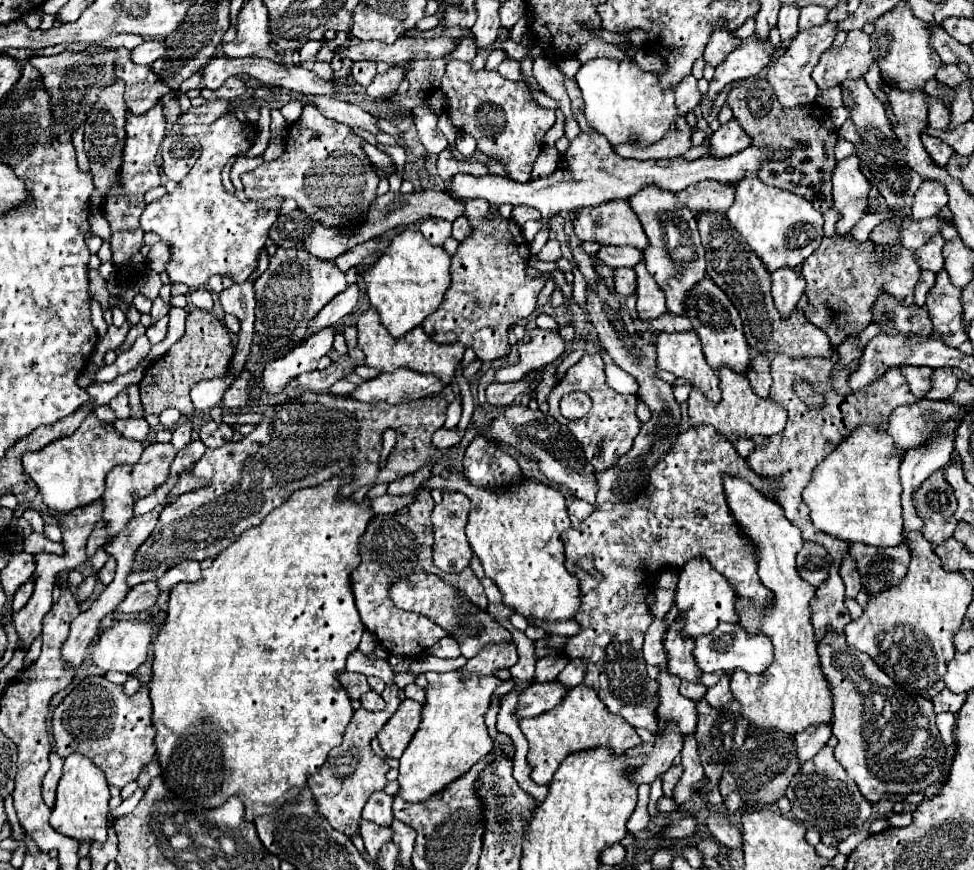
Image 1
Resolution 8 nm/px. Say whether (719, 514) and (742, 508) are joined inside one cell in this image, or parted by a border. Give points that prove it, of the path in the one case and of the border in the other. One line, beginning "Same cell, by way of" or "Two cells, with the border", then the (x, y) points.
Two cells, with the border (748, 536), (744, 535), (742, 527), (740, 527), (737, 524), (737, 521), (735, 520), (735, 517), (733, 516), (731, 509), (729, 508), (724, 485)

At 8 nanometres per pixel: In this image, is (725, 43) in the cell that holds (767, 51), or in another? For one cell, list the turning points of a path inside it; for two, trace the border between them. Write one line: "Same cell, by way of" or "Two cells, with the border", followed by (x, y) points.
Two cells, with the border (715, 67), (719, 66), (719, 64), (722, 64), (728, 58), (728, 55), (731, 55), (731, 52), (738, 51), (738, 49), (742, 47), (744, 41)

